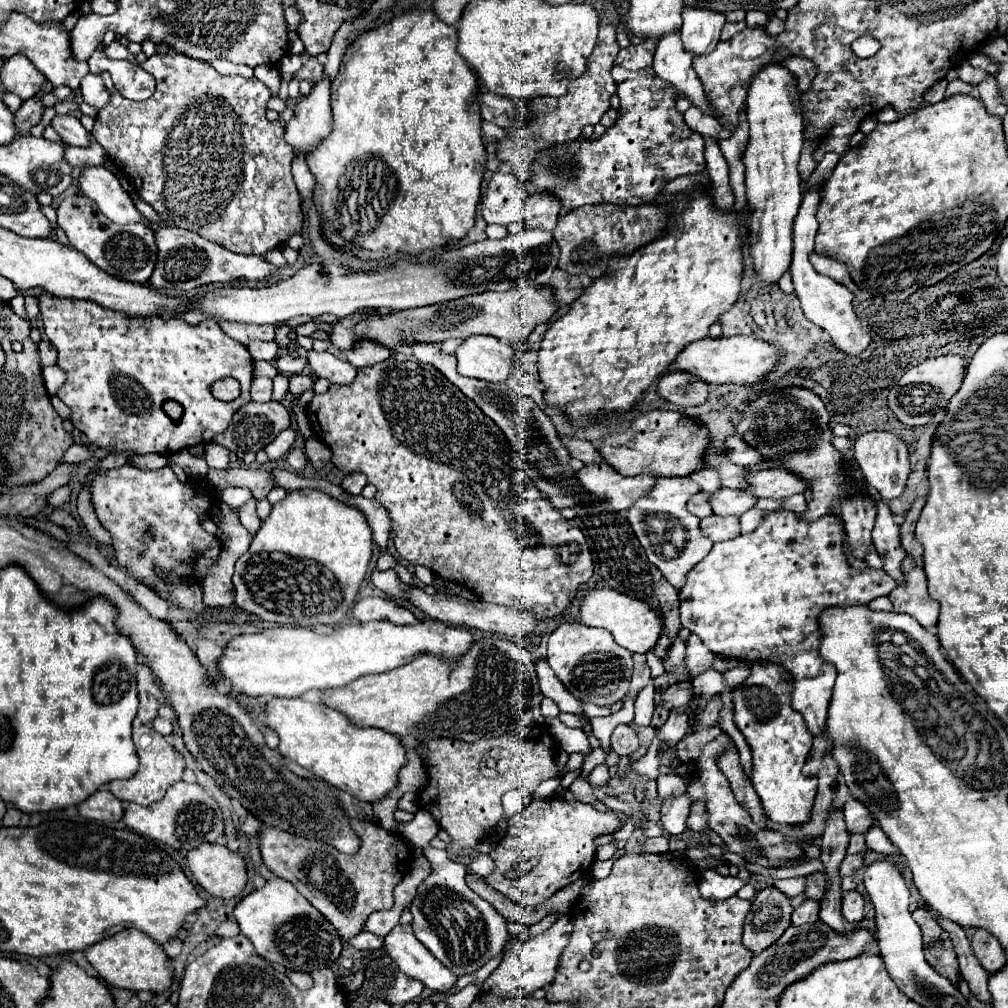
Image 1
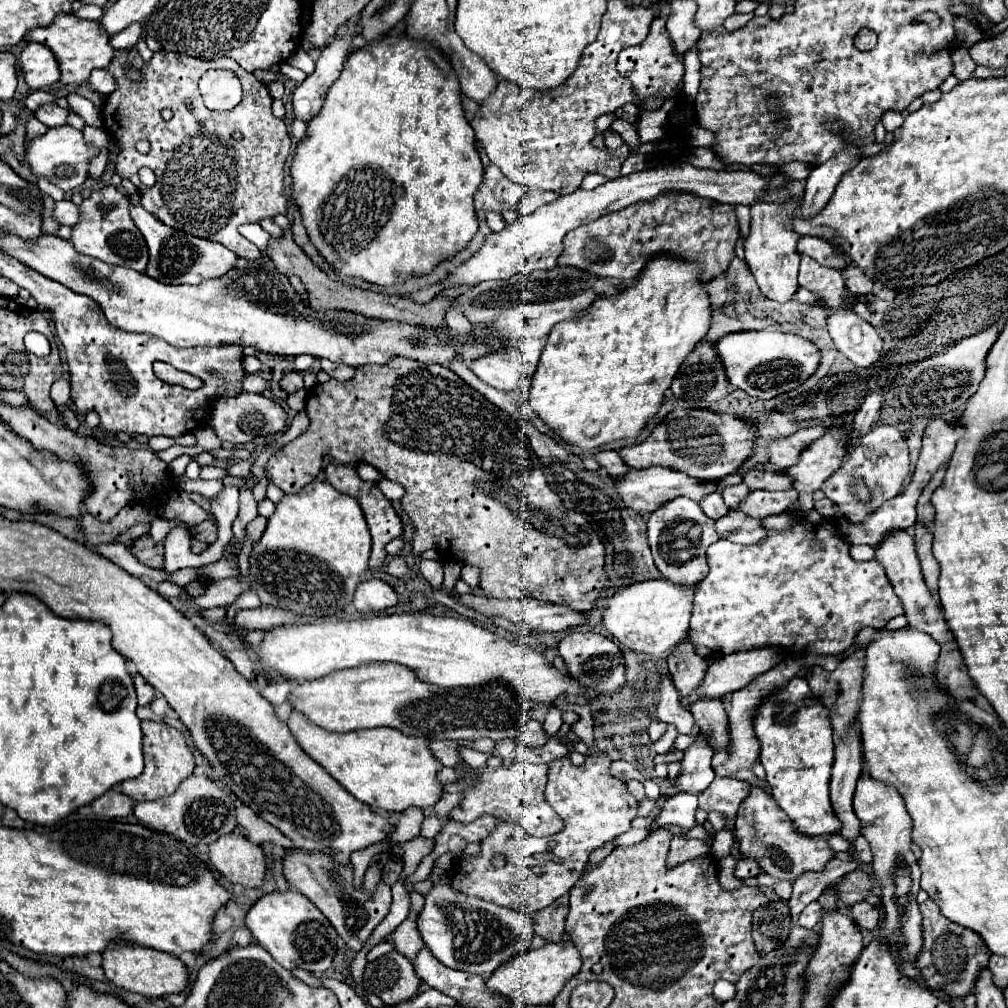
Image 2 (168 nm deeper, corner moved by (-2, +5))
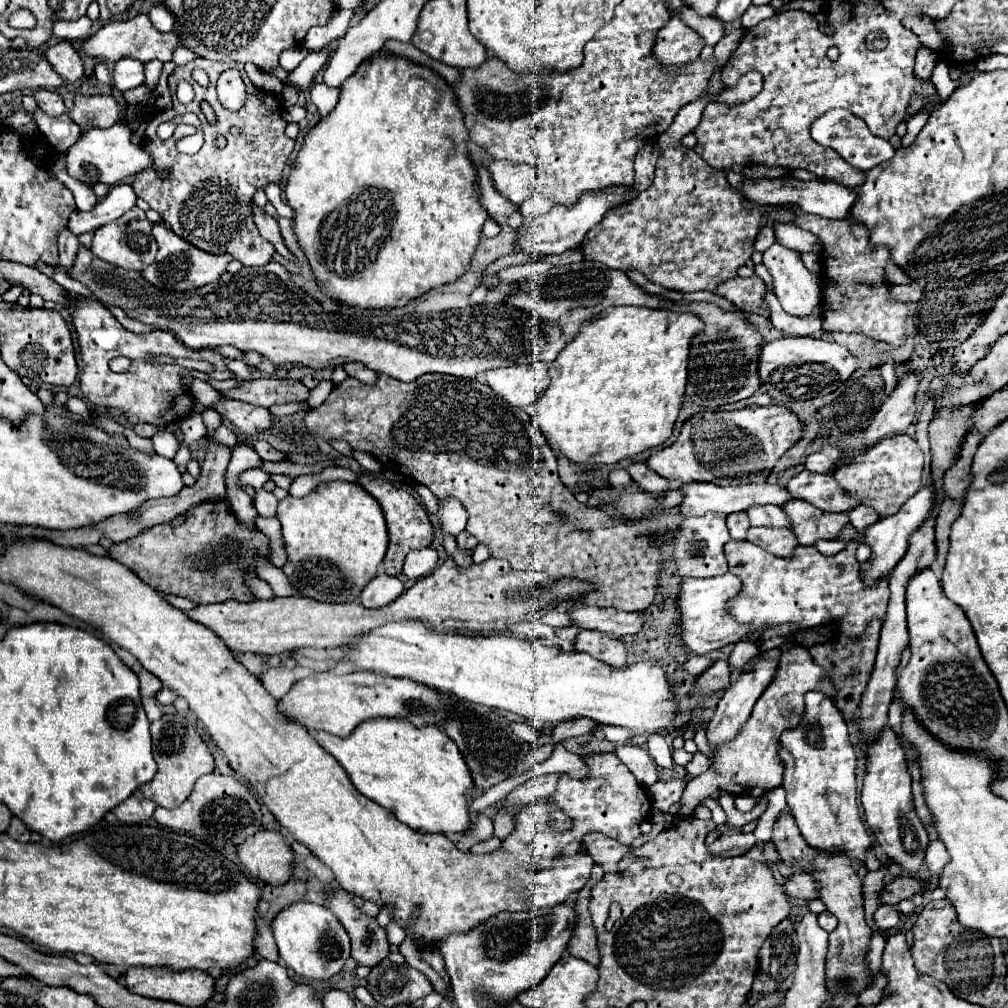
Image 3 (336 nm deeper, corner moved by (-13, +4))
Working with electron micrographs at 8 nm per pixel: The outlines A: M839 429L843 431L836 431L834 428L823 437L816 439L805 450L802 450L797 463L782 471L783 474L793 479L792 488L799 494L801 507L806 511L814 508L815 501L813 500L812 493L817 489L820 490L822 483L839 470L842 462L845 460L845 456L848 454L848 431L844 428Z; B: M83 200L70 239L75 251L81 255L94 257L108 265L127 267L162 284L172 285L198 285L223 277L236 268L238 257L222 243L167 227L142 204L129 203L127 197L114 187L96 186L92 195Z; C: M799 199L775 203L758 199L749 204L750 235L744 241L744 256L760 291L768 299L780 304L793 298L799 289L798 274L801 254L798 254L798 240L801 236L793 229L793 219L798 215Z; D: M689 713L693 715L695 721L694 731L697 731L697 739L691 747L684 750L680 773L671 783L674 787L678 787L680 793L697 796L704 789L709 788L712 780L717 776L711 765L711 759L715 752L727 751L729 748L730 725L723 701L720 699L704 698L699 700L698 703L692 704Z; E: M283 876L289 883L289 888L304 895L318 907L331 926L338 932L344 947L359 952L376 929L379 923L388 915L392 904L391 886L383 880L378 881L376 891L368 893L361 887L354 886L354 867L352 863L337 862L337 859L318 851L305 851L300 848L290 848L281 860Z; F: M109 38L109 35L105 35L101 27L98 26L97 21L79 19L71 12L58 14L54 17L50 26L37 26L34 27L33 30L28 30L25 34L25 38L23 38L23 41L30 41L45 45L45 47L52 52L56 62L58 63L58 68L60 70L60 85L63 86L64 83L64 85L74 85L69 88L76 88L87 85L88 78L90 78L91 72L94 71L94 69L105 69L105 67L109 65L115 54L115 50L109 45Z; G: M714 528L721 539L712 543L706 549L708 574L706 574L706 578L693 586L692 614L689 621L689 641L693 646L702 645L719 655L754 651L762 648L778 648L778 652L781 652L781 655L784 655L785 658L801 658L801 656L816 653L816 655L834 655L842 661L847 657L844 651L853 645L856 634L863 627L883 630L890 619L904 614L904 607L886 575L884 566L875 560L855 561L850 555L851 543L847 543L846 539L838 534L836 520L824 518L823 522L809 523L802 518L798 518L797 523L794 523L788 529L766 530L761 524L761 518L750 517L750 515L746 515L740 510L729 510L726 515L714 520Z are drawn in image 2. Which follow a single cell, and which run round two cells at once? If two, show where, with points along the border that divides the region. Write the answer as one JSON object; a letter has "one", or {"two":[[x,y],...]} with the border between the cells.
{"A":"one","B":{"two":[[129,203],[129,217],[141,232],[147,247],[148,259],[144,269],[145,273]]},"C":"one","D":{"two":[[697,732],[700,732],[706,738],[707,743],[714,752]]},"E":"one","F":"one","G":{"two":[[767,530],[764,538],[750,544],[734,543],[727,538],[721,538]]}}

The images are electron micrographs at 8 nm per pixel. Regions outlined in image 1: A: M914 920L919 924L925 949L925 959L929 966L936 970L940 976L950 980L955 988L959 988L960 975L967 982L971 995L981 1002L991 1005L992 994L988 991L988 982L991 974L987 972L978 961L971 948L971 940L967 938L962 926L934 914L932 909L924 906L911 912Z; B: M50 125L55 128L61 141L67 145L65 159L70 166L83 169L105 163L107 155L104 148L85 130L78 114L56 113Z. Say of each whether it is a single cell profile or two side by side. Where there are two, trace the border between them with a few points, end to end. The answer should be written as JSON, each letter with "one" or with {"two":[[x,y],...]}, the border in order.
{"A":{"two":[[935,914],[934,918],[951,940],[961,974]]},"B":{"two":[[90,135],[89,143],[85,146],[67,146]]}}

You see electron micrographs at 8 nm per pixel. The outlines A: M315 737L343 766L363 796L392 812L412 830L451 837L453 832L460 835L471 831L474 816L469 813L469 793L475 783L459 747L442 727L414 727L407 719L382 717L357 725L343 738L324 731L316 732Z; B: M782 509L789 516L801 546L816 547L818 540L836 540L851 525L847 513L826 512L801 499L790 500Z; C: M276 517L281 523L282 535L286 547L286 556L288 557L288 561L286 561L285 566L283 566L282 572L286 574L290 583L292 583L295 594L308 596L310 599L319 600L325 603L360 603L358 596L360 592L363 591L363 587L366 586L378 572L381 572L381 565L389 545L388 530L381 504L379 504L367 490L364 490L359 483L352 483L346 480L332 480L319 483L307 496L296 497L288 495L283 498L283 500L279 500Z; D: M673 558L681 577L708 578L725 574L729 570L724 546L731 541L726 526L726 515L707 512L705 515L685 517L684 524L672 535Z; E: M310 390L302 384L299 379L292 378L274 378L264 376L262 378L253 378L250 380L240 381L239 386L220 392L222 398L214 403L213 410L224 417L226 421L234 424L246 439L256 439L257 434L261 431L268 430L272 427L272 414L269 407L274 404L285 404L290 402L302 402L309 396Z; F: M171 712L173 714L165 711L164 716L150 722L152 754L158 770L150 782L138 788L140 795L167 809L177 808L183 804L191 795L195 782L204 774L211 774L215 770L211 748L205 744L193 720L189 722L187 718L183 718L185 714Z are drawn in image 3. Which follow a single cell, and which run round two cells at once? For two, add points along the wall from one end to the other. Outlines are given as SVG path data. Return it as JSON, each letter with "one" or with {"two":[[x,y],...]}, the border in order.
{"A":"one","B":"one","C":"one","D":"one","E":{"two":[[222,397],[241,399],[268,409]]},"F":"one"}

